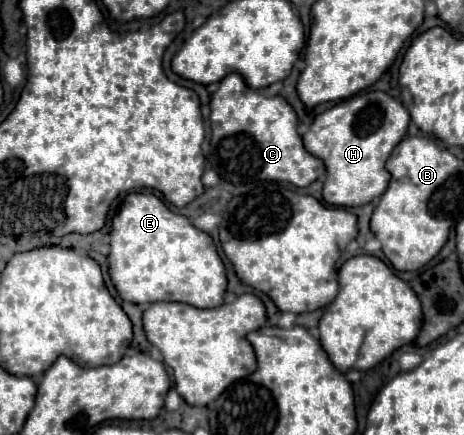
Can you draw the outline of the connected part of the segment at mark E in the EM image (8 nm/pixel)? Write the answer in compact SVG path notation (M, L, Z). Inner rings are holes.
M132 192L122 200L122 206L112 220L108 262L110 262L110 276L116 284L116 290L128 302L134 302L134 304L184 302L196 308L214 308L224 302L228 278L226 278L226 268L222 258L218 256L214 240L210 238L210 234L198 230L186 216L172 212L154 194Z

